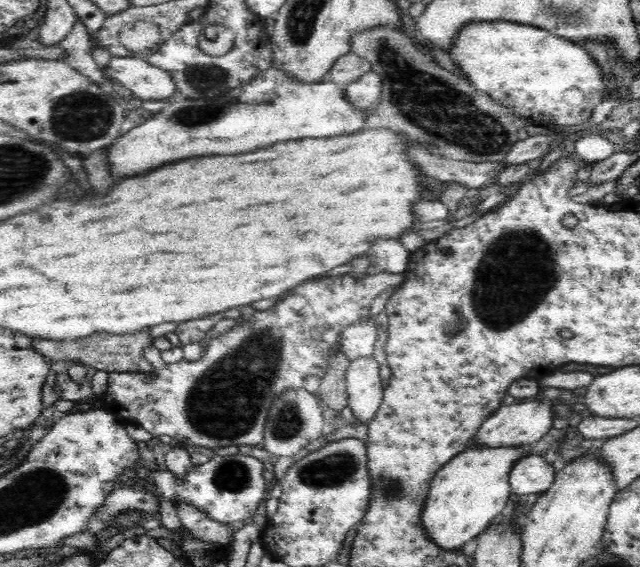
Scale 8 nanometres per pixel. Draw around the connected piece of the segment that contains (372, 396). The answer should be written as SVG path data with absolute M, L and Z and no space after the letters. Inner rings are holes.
M371 357L350 361L346 374L348 406L355 417L367 424L379 411L386 381L379 376L379 362Z

